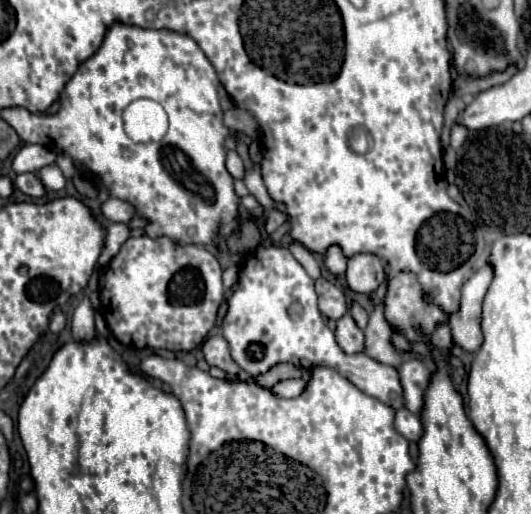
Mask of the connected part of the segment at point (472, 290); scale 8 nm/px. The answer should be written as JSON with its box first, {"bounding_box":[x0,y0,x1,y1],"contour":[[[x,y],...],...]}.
{"bounding_box":[450,266,492,352],"contour":[[[482,266],[474,272],[462,286],[460,308],[450,316],[450,330],[452,340],[464,352],[476,352],[482,344],[482,330],[480,330],[480,314],[482,314],[482,298],[490,286],[492,270],[490,266]]]}

